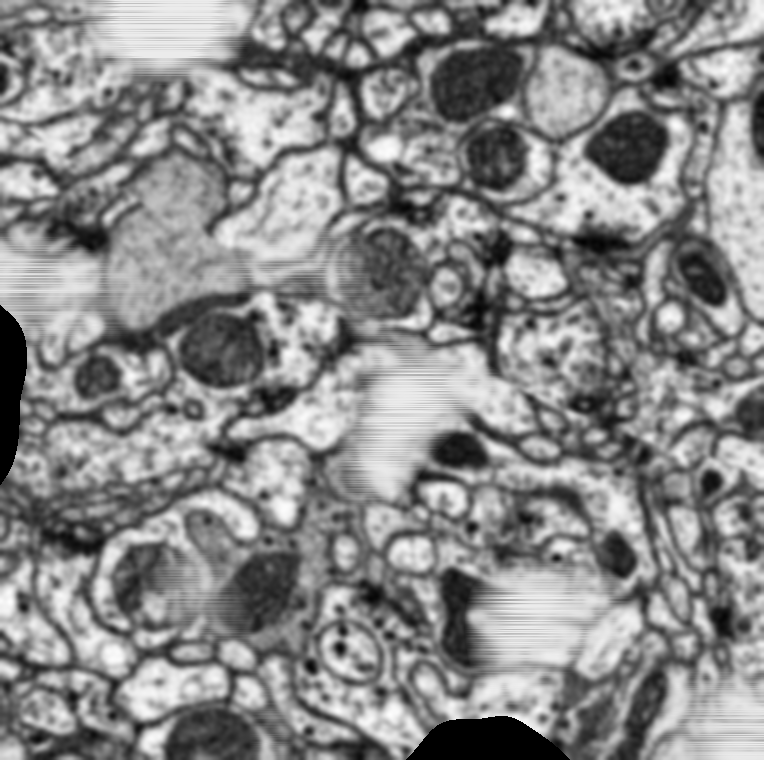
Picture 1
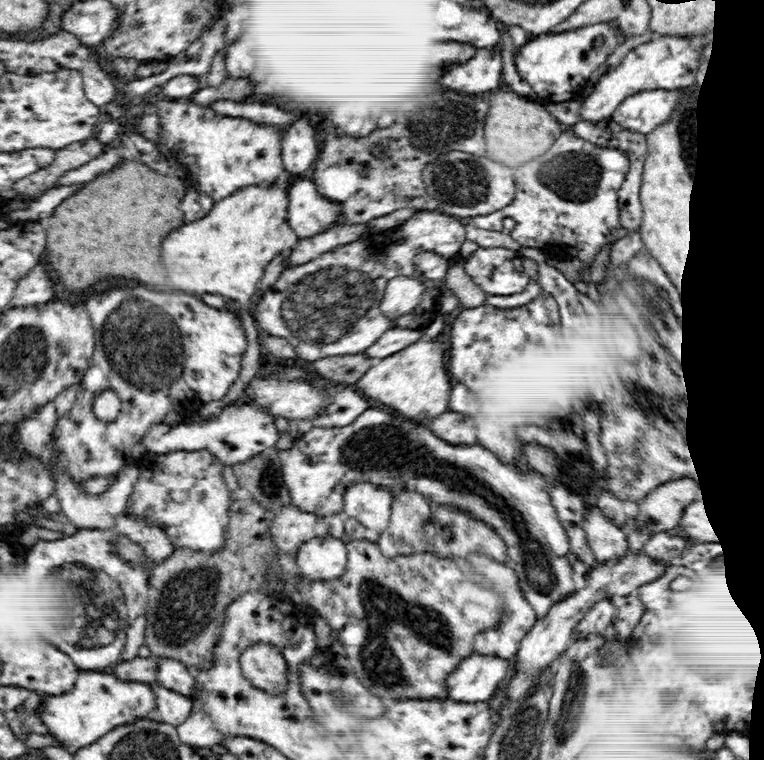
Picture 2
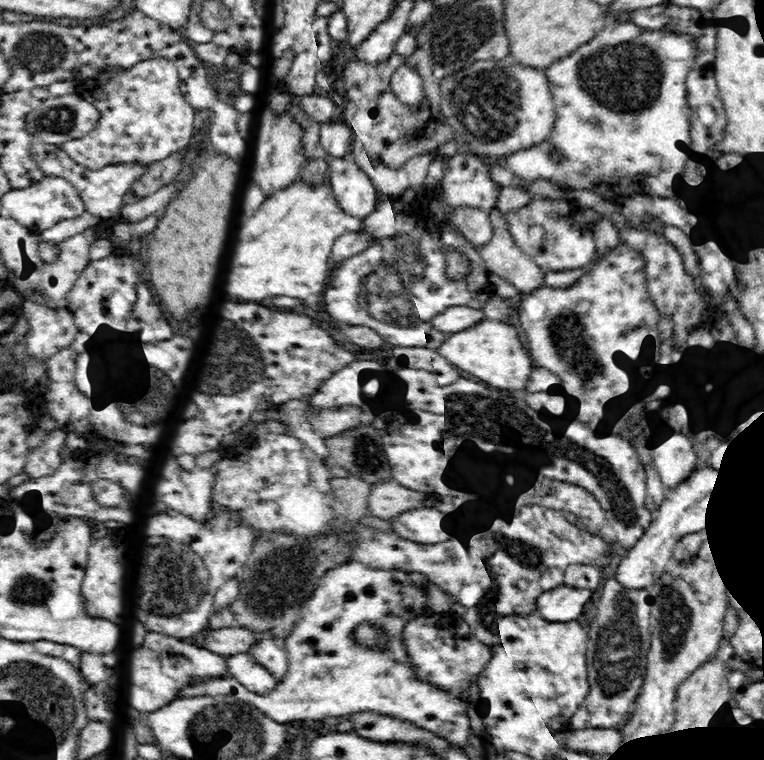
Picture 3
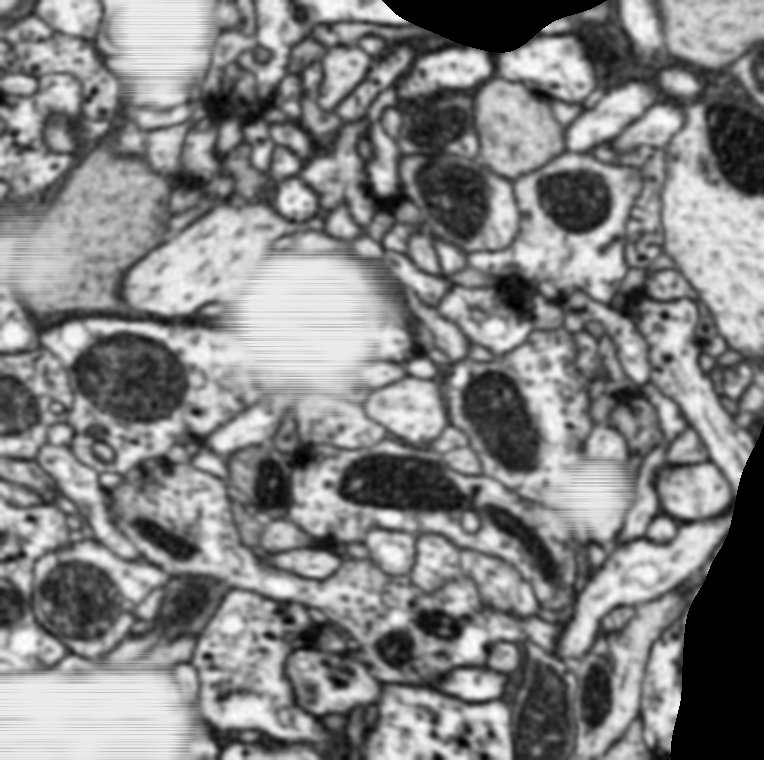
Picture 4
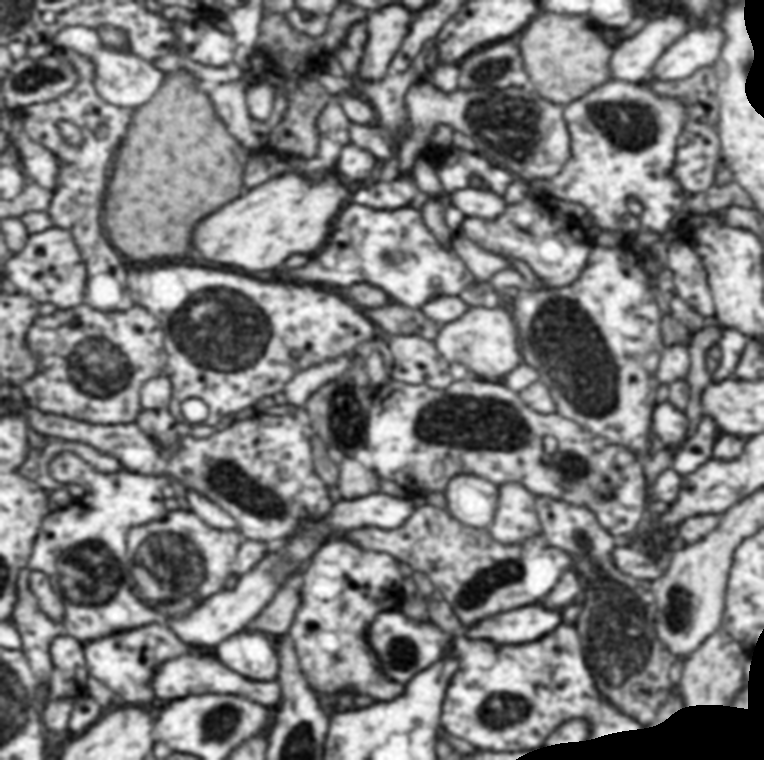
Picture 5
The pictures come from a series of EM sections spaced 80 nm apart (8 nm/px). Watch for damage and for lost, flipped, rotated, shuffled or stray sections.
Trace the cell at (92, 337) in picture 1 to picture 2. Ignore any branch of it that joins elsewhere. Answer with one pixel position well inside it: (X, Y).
(34, 288)

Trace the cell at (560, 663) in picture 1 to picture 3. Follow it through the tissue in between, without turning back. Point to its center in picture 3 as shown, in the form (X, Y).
(565, 603)

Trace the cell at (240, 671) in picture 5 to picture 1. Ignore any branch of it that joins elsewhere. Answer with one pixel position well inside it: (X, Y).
(248, 692)

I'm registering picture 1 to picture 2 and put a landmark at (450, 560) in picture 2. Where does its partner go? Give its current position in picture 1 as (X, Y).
(534, 552)

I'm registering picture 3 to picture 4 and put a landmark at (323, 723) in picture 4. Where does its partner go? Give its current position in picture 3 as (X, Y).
(433, 693)

